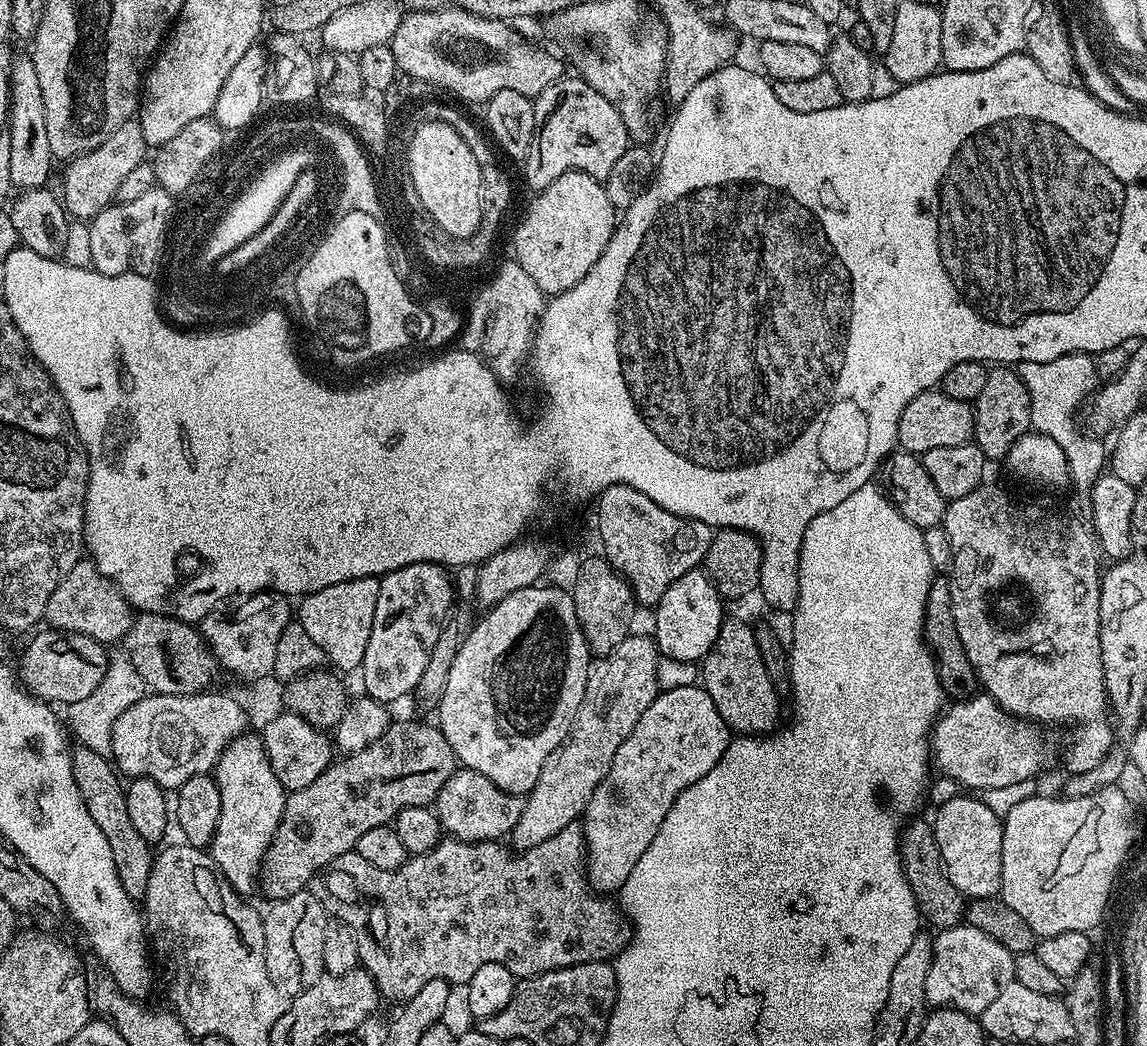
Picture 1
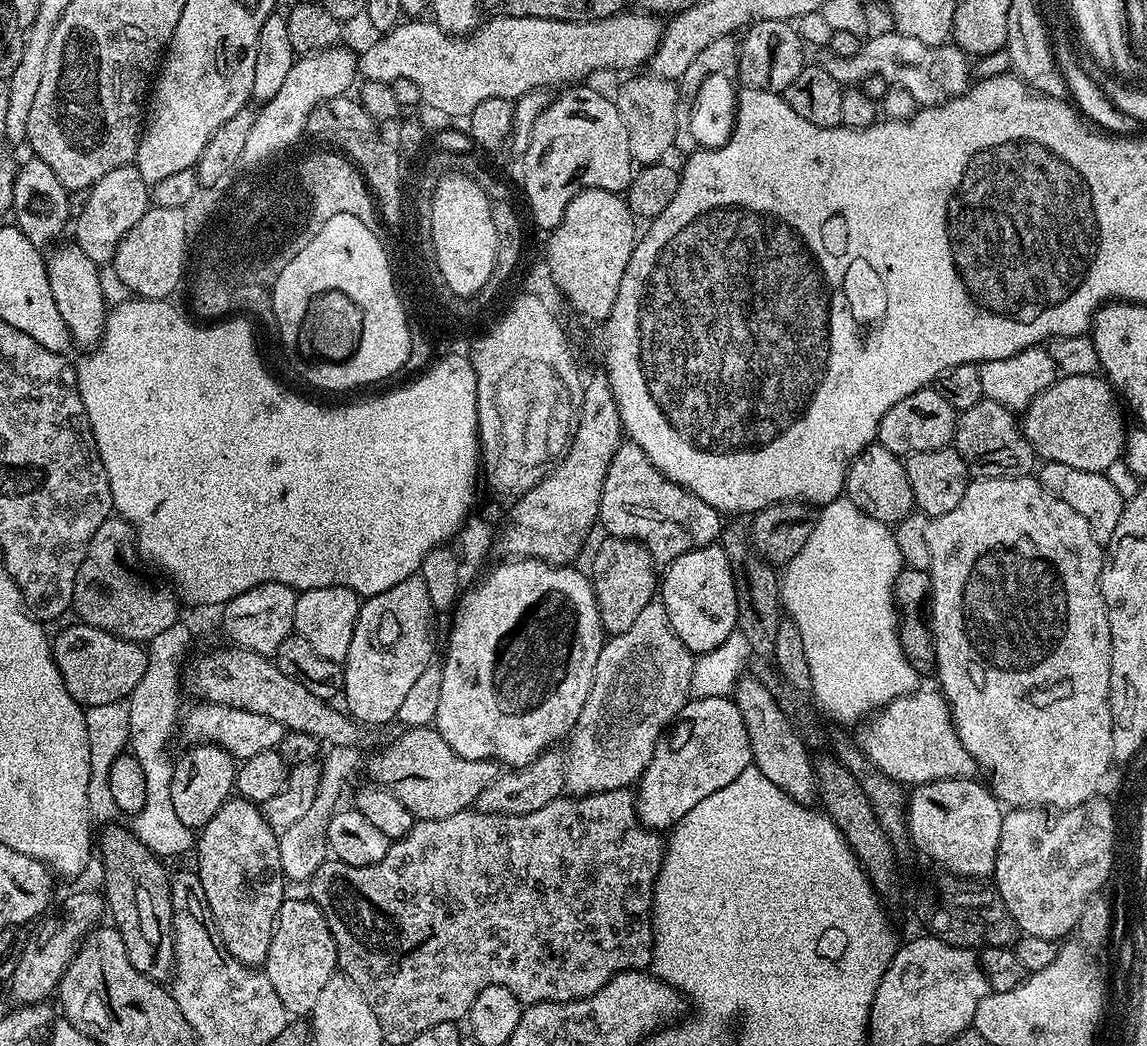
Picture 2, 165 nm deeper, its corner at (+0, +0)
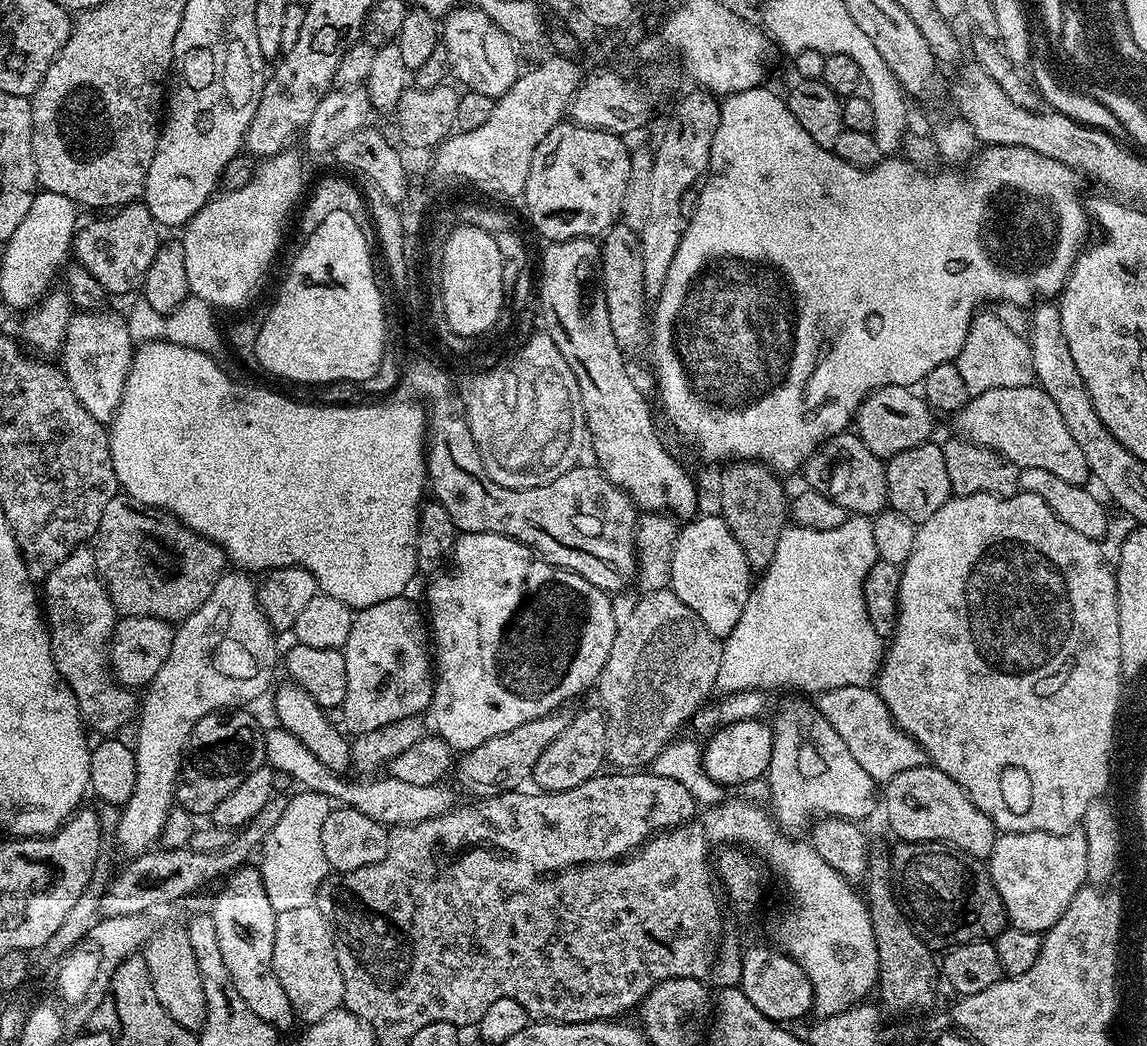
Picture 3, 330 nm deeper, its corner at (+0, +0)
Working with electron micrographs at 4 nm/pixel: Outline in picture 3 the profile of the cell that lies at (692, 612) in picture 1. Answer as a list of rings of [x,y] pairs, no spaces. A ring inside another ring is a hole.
[[[719,514],[697,515],[677,531],[676,542],[672,546],[670,578],[672,593],[682,598],[682,602],[686,602],[686,606],[690,606],[690,610],[694,610],[698,618],[702,618],[702,624],[706,626],[706,630],[710,630],[710,634],[721,638],[728,636],[730,630],[738,626],[738,618],[742,618],[742,610],[746,610],[748,595],[754,587],[754,569],[746,562],[746,554],[738,538],[730,534],[730,526],[726,526]]]

